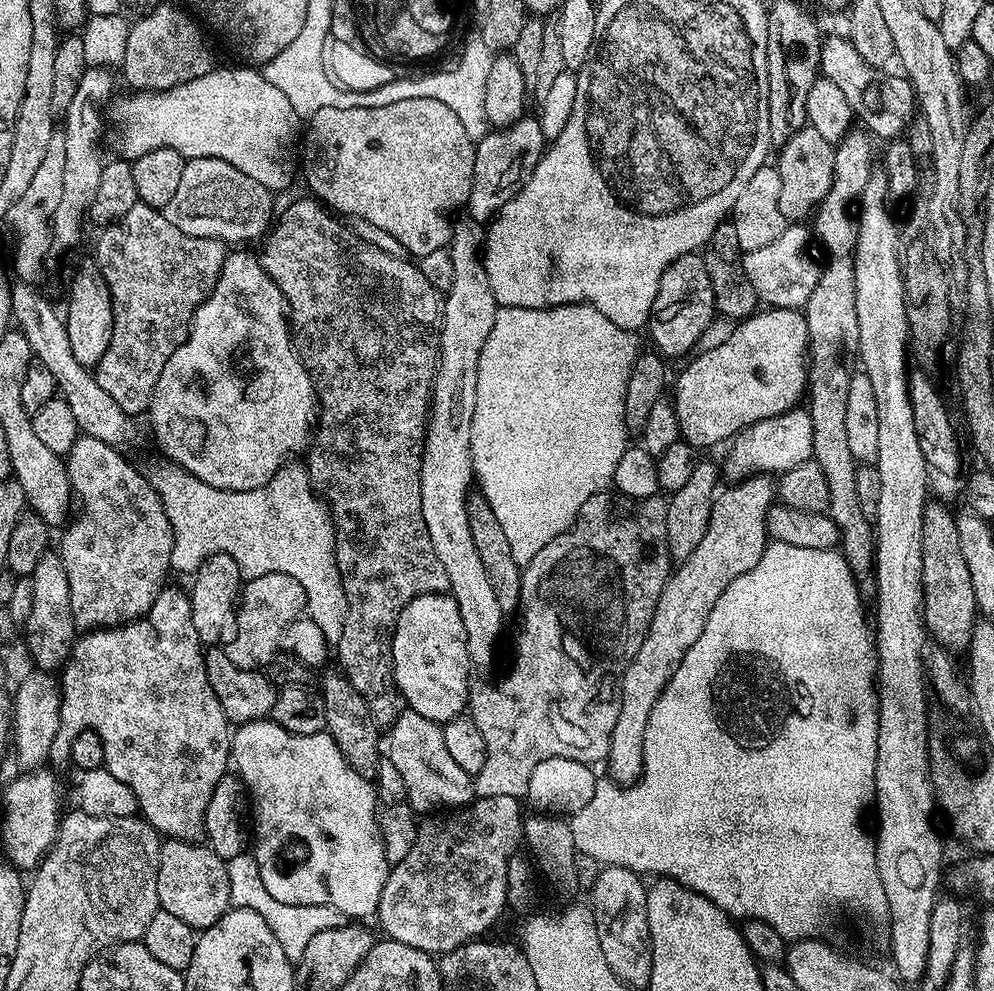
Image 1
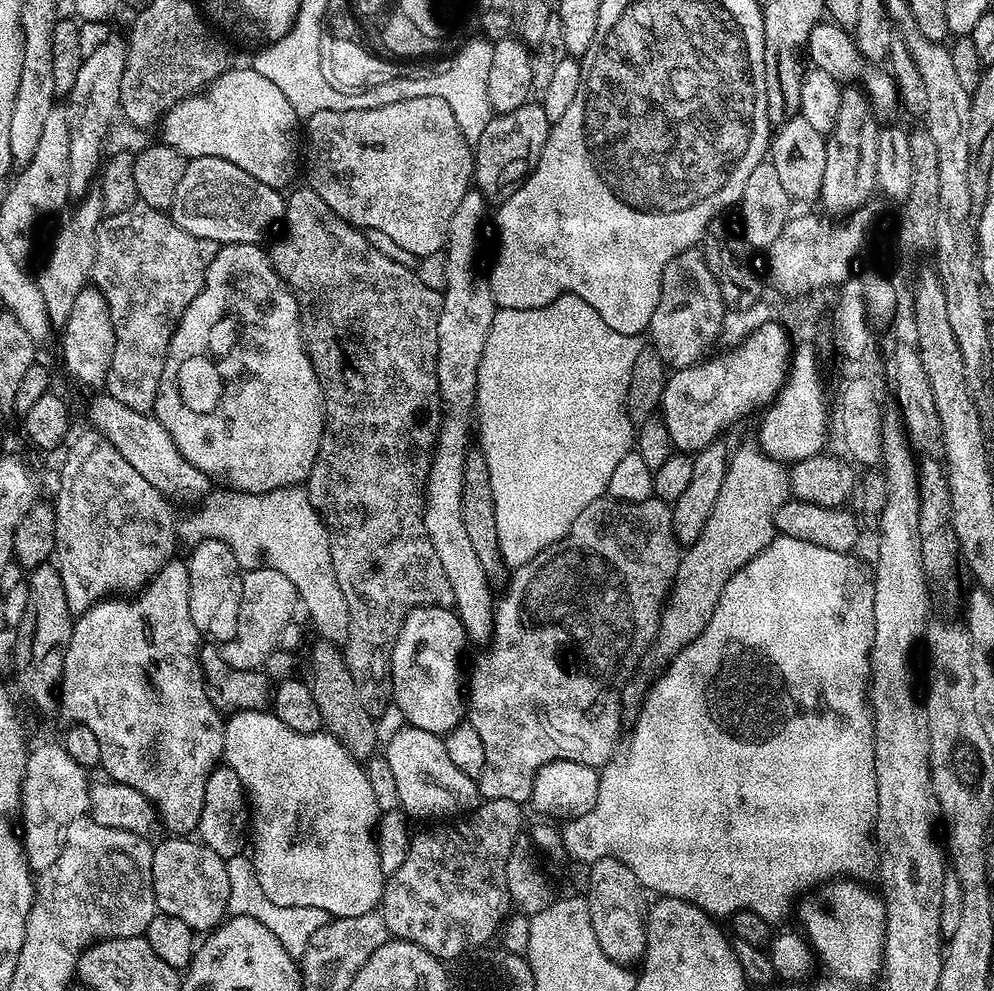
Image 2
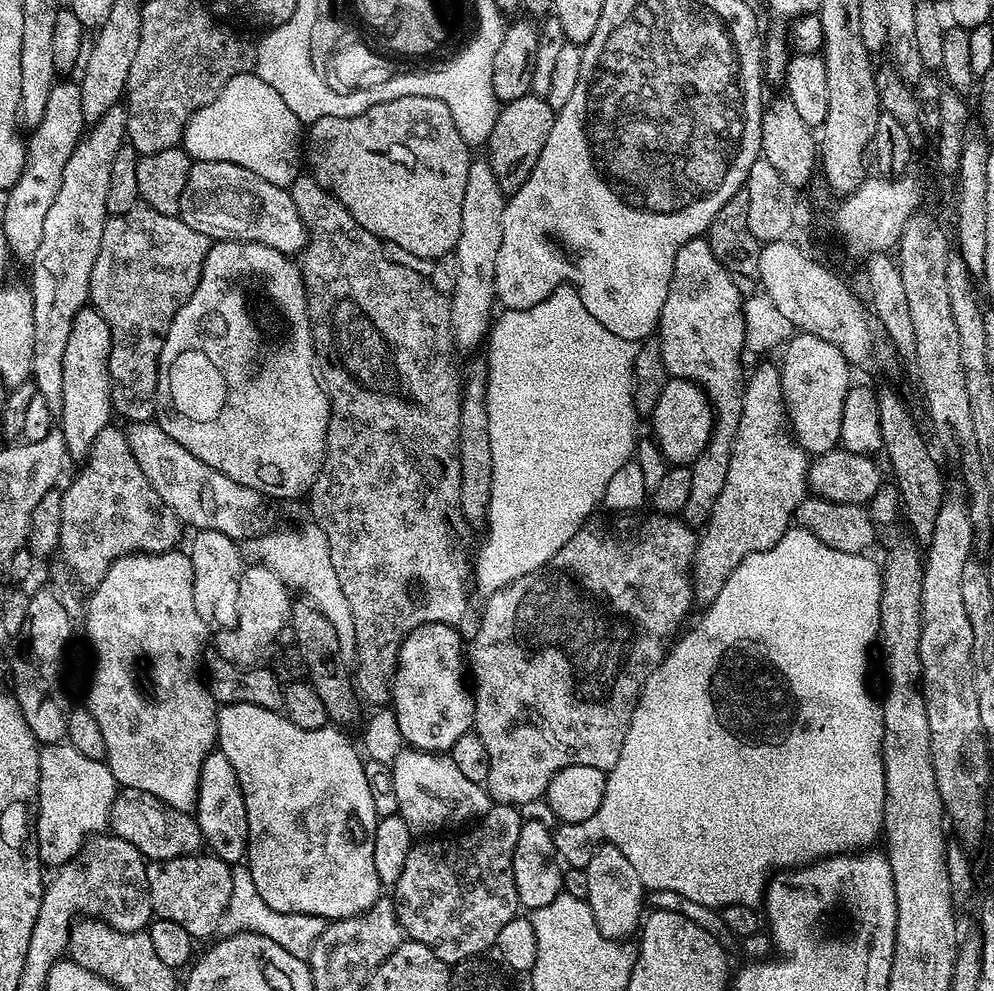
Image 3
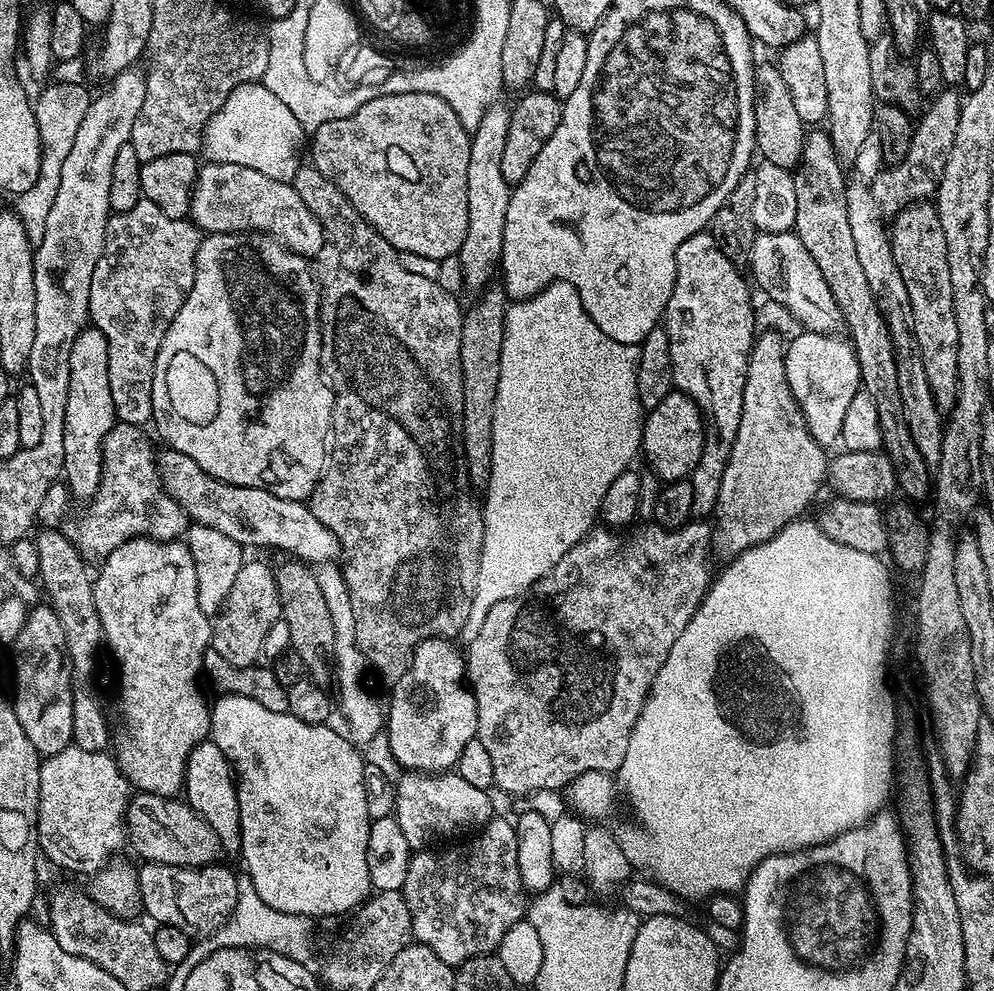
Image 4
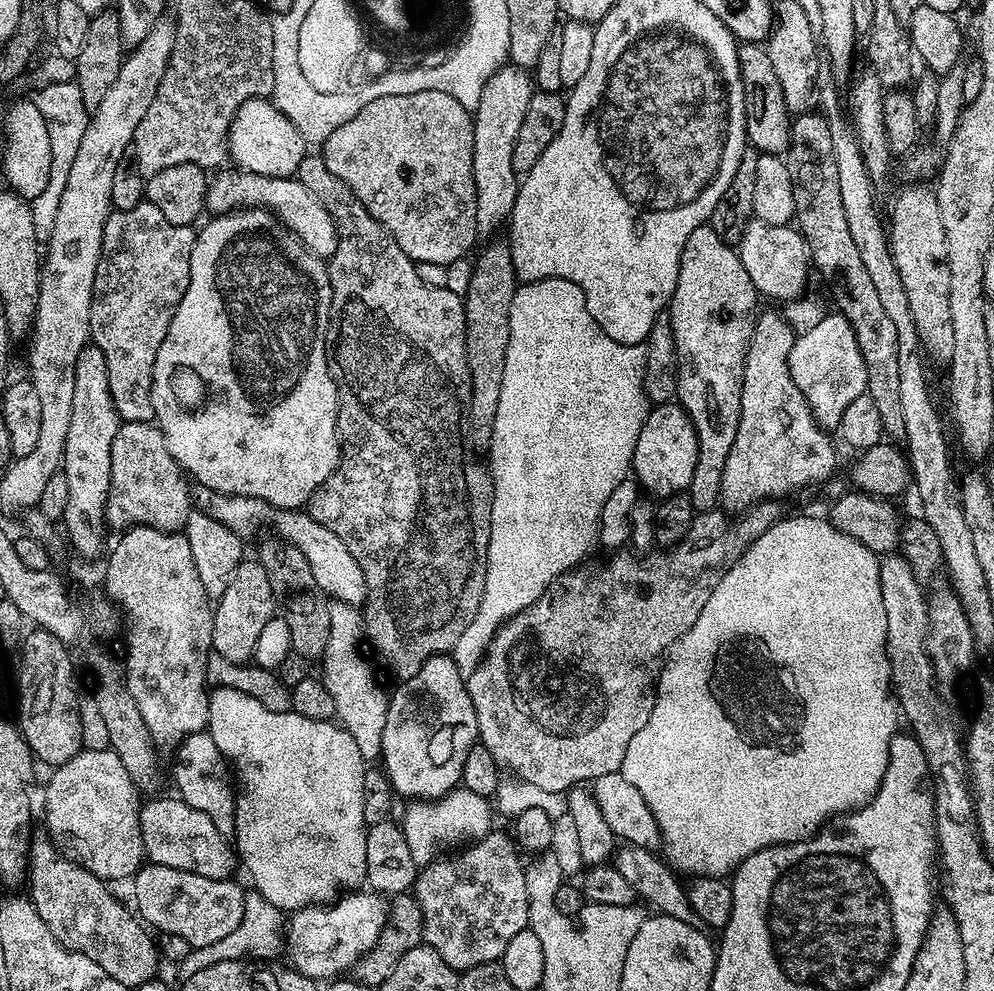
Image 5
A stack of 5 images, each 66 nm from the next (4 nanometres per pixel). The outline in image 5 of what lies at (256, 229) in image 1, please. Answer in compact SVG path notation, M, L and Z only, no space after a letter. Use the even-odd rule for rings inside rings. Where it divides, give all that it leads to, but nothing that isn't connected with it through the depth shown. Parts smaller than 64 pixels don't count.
M224 166L209 179L206 208L212 214L224 214L237 206L267 208L285 228L289 228L313 254L327 262L336 249L336 227L326 214L326 208L298 179L266 177L258 173L245 172L237 166Z

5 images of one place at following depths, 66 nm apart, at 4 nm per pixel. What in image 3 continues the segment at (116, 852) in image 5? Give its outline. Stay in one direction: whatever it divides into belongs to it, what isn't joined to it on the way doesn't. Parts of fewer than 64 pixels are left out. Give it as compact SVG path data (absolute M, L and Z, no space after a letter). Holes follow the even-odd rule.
M66 742L43 745L34 821L34 839L41 861L48 866L59 866L75 860L89 838L109 827L117 791L114 774L104 760L86 758L86 754L78 754Z

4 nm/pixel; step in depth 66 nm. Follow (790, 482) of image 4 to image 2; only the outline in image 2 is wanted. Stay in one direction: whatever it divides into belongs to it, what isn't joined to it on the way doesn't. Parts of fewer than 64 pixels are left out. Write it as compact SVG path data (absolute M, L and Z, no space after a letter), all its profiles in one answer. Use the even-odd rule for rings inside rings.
M759 443L744 444L740 449L731 453L726 470L726 482L722 482L722 491L714 502L714 510L710 510L710 518L706 518L706 526L702 526L702 534L693 544L687 545L686 551L680 557L678 574L672 583L670 599L660 613L660 629L656 641L650 649L650 660L661 666L675 660L676 655L684 651L687 644L695 644L698 634L710 622L714 614L714 606L718 598L722 598L722 590L726 582L742 566L746 566L770 542L775 540L776 512L790 499L790 472L781 461L768 456L760 449Z

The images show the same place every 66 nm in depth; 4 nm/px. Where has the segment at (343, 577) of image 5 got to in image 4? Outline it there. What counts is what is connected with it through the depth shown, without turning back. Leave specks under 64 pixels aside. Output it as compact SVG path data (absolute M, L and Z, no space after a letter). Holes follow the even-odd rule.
M169 448L163 451L156 459L160 484L178 501L193 523L213 527L243 548L278 548L307 564L319 566L339 557L340 544L337 539L314 517L311 507L305 501L279 498L261 487L224 483L206 474L198 462L181 451Z

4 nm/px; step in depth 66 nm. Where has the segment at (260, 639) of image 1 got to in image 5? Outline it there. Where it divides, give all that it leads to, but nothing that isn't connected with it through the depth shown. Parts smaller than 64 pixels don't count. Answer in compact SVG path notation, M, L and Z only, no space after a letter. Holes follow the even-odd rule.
M245 558L234 570L230 578L230 586L214 604L212 613L212 652L222 654L235 664L247 664L254 654L254 646L258 642L258 634L266 627L266 622L277 611L276 599L270 590L270 578L266 578L266 570L262 570L260 561Z

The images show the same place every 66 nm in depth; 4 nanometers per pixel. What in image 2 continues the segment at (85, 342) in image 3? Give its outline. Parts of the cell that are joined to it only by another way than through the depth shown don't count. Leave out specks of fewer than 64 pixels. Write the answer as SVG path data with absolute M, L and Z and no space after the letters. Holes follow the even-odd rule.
M85 286L78 298L74 298L74 306L70 306L70 318L66 318L61 332L64 333L60 336L60 352L64 355L65 370L78 383L85 384L88 388L98 388L94 390L103 389L114 358L114 322L110 322L110 306L106 306L106 298L102 298L95 286Z

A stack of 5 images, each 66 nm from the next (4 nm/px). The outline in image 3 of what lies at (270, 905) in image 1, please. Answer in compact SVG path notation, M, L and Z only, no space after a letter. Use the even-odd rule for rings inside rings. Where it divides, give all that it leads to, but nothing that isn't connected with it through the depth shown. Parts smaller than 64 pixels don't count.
M247 863L231 865L232 885L230 886L230 906L226 906L226 914L222 914L222 922L218 922L216 936L223 938L239 932L257 932L270 942L278 942L286 954L307 961L310 950L314 950L314 942L318 942L318 934L322 934L325 917L314 914L294 914L270 910L266 902L262 902L262 894L258 894L258 886L254 886L254 878L250 874Z

